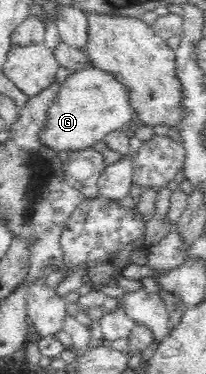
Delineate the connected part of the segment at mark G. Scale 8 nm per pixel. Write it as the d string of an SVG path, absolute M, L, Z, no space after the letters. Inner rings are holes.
M94 66L68 75L56 99L47 109L46 122L38 134L39 142L55 154L70 154L94 147L96 142L102 141L110 132L125 128L131 121L133 111L127 97L126 89L114 77Z

